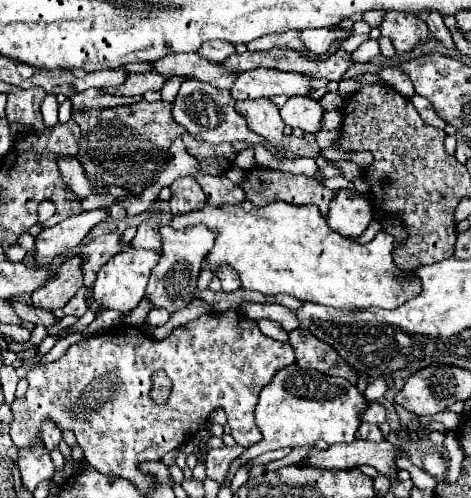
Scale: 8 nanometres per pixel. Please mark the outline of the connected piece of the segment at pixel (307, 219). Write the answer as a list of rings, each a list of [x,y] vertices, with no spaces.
[[[205,201],[203,209],[171,215],[169,221],[173,229],[199,223],[205,223],[217,235],[215,247],[205,255],[207,265],[213,271],[223,265],[235,269],[243,289],[261,291],[269,297],[287,293],[299,301],[313,301],[337,309],[395,309],[419,293],[417,281],[411,285],[401,285],[397,281],[397,277],[405,273],[395,267],[391,257],[395,243],[393,235],[379,231],[371,243],[359,245],[333,231],[315,205],[275,201],[257,207],[251,201],[243,201],[215,207]]]

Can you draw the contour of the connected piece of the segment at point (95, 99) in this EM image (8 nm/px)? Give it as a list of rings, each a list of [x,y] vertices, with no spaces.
[[[87,89],[83,93],[77,93],[71,97],[73,109],[93,109],[93,107],[119,107],[119,105],[131,105],[141,101],[143,97],[117,97],[105,91],[95,91],[95,89]]]

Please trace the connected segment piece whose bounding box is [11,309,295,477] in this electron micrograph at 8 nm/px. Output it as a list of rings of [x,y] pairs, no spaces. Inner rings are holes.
[[[233,309],[223,311],[221,319],[217,319],[213,313],[201,315],[199,319],[177,327],[163,341],[149,339],[137,327],[115,327],[109,333],[71,345],[61,359],[27,373],[29,389],[23,399],[15,399],[15,403],[11,405],[11,439],[19,449],[33,449],[37,443],[41,443],[41,425],[45,421],[51,421],[63,431],[75,431],[77,443],[83,447],[87,463],[91,467],[105,475],[123,477],[127,469],[137,467],[139,461],[159,461],[165,453],[179,449],[205,425],[213,409],[223,407],[231,429],[237,431],[237,443],[241,447],[251,447],[253,443],[261,441],[253,415],[259,391],[271,381],[271,375],[275,375],[279,367],[291,365],[293,361],[295,355],[289,343],[265,337],[255,321],[239,315]],[[159,369],[163,369],[173,381],[173,389],[165,405],[157,405],[149,397],[151,375]]]

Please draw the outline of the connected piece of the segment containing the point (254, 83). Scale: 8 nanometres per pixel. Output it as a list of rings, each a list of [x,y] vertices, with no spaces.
[[[251,69],[237,73],[231,85],[233,99],[257,99],[273,95],[307,95],[309,81],[299,73],[285,73],[275,69]]]

